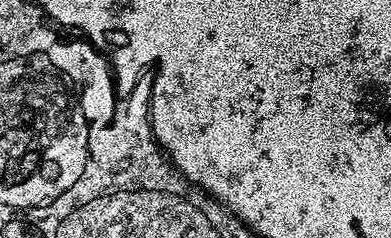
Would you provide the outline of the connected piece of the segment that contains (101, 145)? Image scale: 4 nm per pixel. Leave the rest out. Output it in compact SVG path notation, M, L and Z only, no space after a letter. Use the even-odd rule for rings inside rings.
M84 38L62 41L62 66L66 72L66 86L70 86L70 98L82 114L82 126L86 126L86 146L78 146L78 162L74 162L74 182L66 186L74 194L74 206L98 200L106 194L131 191L130 162L141 156L141 138L98 138L94 126L106 126L106 118L112 113L108 107L114 99L114 80L108 60ZM86 154L86 158L82 158Z

